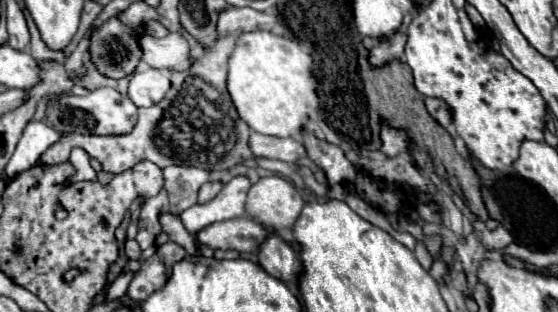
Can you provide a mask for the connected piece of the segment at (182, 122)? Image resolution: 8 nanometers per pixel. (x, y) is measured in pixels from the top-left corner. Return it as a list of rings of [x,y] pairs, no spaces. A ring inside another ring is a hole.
[[[220,36],[212,46],[204,48],[202,58],[192,60],[188,70],[182,70],[182,72],[170,70],[170,82],[172,82],[170,92],[158,104],[154,104],[150,108],[138,108],[138,122],[136,122],[132,132],[120,134],[120,136],[64,134],[64,138],[60,138],[60,142],[56,142],[56,146],[50,146],[40,156],[42,164],[62,164],[62,162],[66,162],[68,154],[74,146],[84,148],[90,156],[100,160],[102,168],[110,174],[120,174],[120,172],[132,168],[134,164],[138,164],[140,160],[150,160],[150,162],[158,164],[160,168],[170,166],[170,164],[178,164],[178,166],[196,166],[196,168],[204,168],[204,170],[226,170],[226,168],[232,168],[234,164],[238,164],[244,158],[252,158],[252,152],[248,148],[250,128],[238,118],[236,108],[232,106],[230,94],[226,90],[226,72],[228,72],[226,70],[226,60],[228,60],[228,54],[232,54],[234,40],[236,40],[234,36]]]

